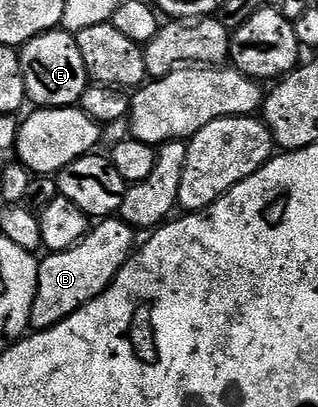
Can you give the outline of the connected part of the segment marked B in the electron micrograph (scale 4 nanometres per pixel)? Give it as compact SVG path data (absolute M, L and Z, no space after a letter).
M113 216L97 221L76 246L71 246L68 250L45 253L45 258L39 259L38 288L34 304L30 308L29 327L33 331L49 330L51 326L66 320L74 312L78 312L78 308L98 297L132 257L137 245L136 238L137 231L118 216Z

